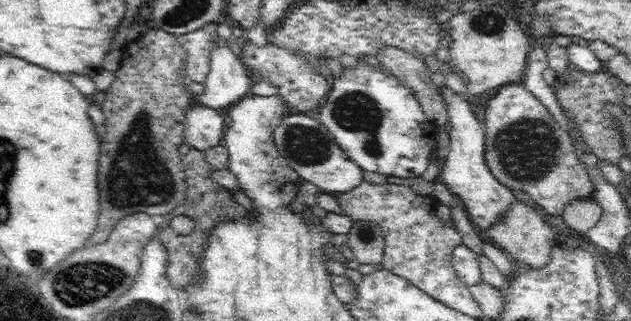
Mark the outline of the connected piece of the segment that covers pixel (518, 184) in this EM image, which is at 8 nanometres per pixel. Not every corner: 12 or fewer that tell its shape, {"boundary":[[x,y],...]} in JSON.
{"boundary":[[522,83],[488,102],[484,160],[562,215],[596,192],[572,137]]}

